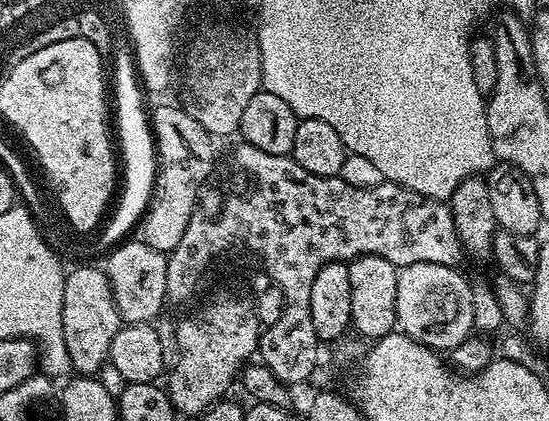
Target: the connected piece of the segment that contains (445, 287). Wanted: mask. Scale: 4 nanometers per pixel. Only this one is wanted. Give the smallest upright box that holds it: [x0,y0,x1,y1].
[396,264,471,350]

